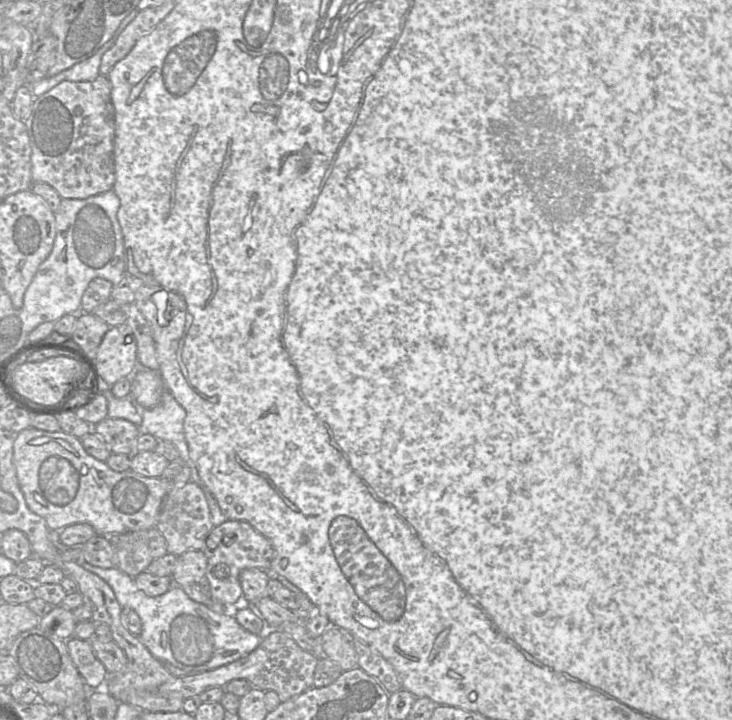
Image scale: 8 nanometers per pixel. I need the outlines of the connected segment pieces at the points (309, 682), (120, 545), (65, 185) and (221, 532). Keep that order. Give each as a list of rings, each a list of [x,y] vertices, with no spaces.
[[[267,626],[265,633],[260,636],[261,643],[247,656],[193,676],[176,677],[173,683],[160,685],[159,692],[181,693],[184,698],[189,698],[213,687],[225,687],[232,680],[245,679],[253,688],[276,692],[281,702],[284,702],[314,687],[314,672],[319,660],[316,656],[278,629],[268,629]]]
[[[156,527],[109,536],[117,557],[117,567],[135,578],[152,561],[166,555],[167,543]]]
[[[99,75],[93,81],[62,81],[39,97],[34,97],[30,116],[25,121],[31,145],[31,175],[33,183],[46,183],[53,187],[61,198],[86,199],[112,190],[115,180],[114,140],[115,110],[111,100],[111,83],[107,76]]]
[[[227,520],[223,524],[215,526],[206,540],[204,553],[208,560],[206,579],[210,585],[211,595],[215,601],[226,607],[226,612],[243,605],[240,573],[248,568],[270,570],[274,556],[270,541],[243,520]]]

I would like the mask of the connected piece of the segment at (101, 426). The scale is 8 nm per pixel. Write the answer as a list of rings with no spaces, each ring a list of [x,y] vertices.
[[[106,418],[92,426],[93,432],[107,444],[112,454],[133,456],[139,427],[129,420]]]

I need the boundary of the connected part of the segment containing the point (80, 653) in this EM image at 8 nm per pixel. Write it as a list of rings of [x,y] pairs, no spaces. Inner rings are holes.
[[[71,637],[66,640],[69,655],[82,676],[84,683],[97,687],[108,677],[108,671],[95,656],[90,640]]]

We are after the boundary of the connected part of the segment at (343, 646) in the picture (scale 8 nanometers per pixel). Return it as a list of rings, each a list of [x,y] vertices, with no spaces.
[[[330,625],[321,635],[325,657],[337,663],[343,671],[358,667],[358,654],[352,638],[337,626]]]

